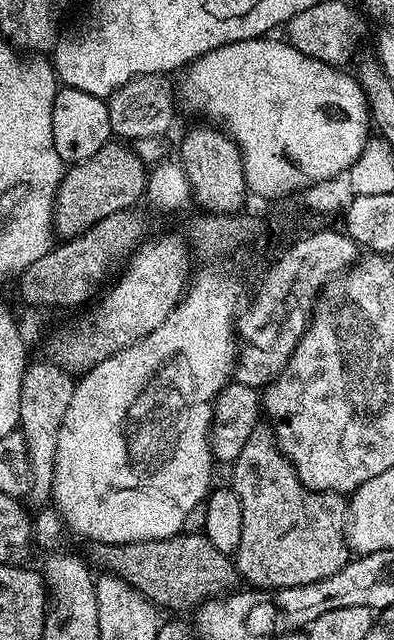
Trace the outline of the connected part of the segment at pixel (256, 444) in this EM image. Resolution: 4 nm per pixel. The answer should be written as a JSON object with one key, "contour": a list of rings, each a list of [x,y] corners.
{"contour":[[[257,425],[242,453],[230,464],[230,486],[242,505],[242,536],[234,553],[234,562],[239,576],[255,590],[276,590],[313,584],[345,566],[350,552],[344,533],[347,519],[347,500],[334,491],[312,491],[302,485],[292,463],[276,445],[276,436],[271,426]]]}

